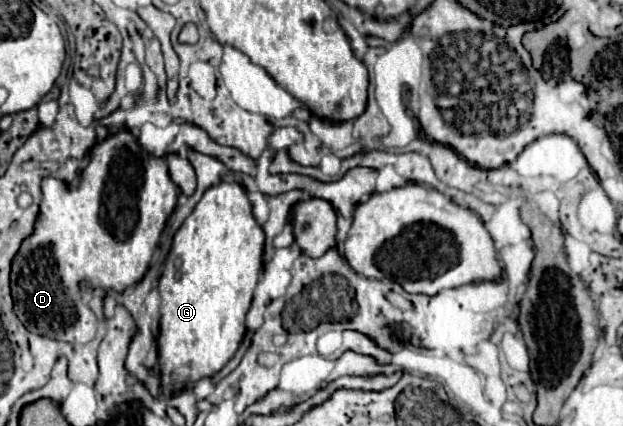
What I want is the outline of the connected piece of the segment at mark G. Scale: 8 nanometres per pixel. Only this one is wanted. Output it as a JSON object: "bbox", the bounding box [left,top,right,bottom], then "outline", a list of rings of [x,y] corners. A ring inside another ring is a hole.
{"bbox":[158,183,264,395],"outline":[[[218,183],[210,187],[192,215],[182,223],[172,241],[172,251],[164,263],[158,283],[162,297],[160,305],[160,335],[158,335],[158,365],[160,391],[176,395],[204,377],[218,373],[236,353],[246,333],[246,313],[252,303],[252,293],[258,283],[264,253],[264,231],[252,215],[246,191],[238,183]]]}

